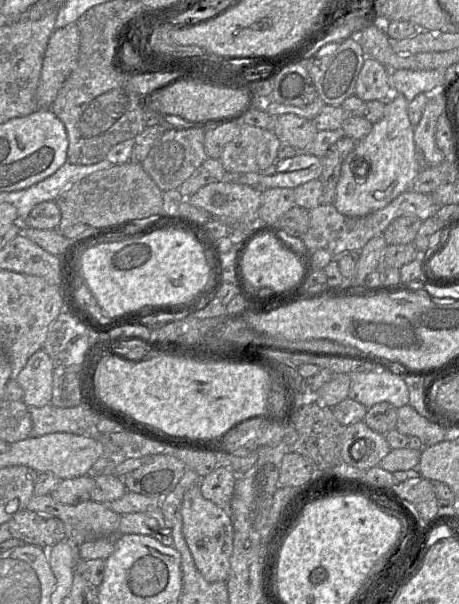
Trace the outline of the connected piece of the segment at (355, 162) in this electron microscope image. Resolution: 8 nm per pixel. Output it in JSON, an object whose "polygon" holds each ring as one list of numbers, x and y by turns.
{"polygon":[[392,94,386,100,382,119,373,124,371,132,358,141,354,151,343,161,333,202,339,213,349,217,363,217,384,208,409,190,420,171,420,165,407,105,408,101,403,95]]}

